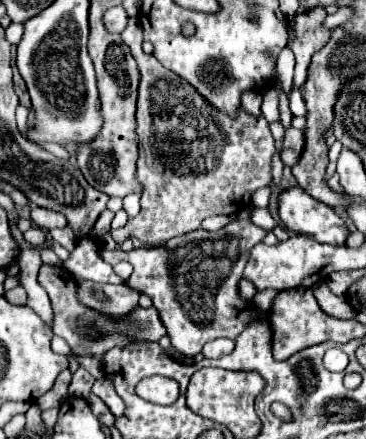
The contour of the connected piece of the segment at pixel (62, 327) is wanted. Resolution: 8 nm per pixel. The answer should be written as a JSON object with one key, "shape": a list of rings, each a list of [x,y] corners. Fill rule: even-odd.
{"shape":[[[41,265],[39,285],[47,291],[47,295],[51,299],[51,307],[55,313],[53,333],[63,337],[69,343],[69,347],[73,349],[73,353],[77,353],[77,355],[89,355],[103,363],[105,353],[113,347],[125,347],[129,343],[155,343],[165,335],[165,327],[163,327],[155,307],[149,307],[149,309],[135,307],[131,313],[117,317],[117,319],[113,319],[109,315],[101,315],[99,311],[85,307],[77,299],[77,281],[63,267]]]}

